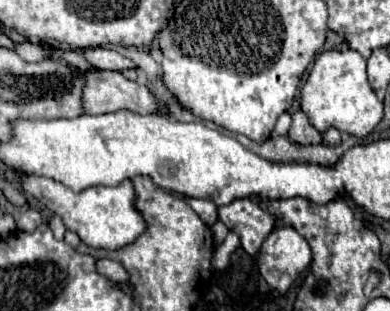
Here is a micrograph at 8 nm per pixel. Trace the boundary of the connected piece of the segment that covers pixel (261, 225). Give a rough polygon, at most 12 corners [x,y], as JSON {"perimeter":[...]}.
{"perimeter":[[251,200],[219,206],[219,220],[251,256],[277,218]]}

